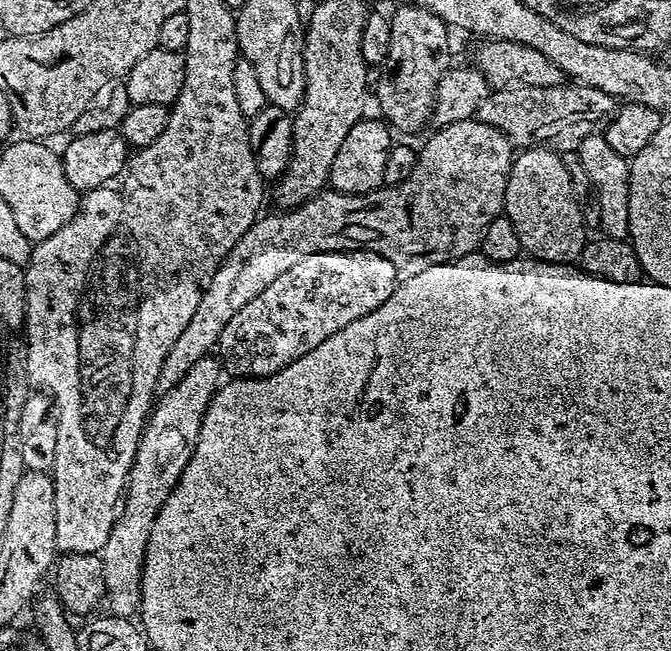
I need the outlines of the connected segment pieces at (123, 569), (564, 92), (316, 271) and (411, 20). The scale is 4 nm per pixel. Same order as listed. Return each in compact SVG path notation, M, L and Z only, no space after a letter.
M207 355L194 362L188 373L169 392L163 393L155 401L140 434L140 445L128 475L122 507L102 553L104 577L108 579L106 608L113 616L132 618L137 615L144 547L148 541L152 520L161 504L171 494L172 487L180 481L186 462L192 457L192 451L198 442L198 430L202 430L202 418L206 414L208 403L212 401L212 395L222 383L221 365L212 359L211 355Z
M565 82L549 88L507 88L506 90L489 91L486 102L478 106L475 119L481 120L486 126L494 126L512 143L513 149L550 148L554 152L568 154L568 151L579 149L580 143L588 136L603 133L612 115L616 113L618 101L615 96L606 94L597 88L585 84Z
M323 252L302 258L226 322L218 345L223 371L232 378L247 378L269 376L290 366L342 326L378 310L397 283L395 266L373 252Z
M415 2L404 4L396 13L391 13L390 19L390 50L387 58L384 59L379 69L380 77L374 80L374 100L380 103L379 115L397 133L416 132L425 123L431 121L432 108L436 104L436 87L440 79L447 74L450 67L448 61L448 32L449 25L445 24L442 18L438 18L430 10L420 8Z

